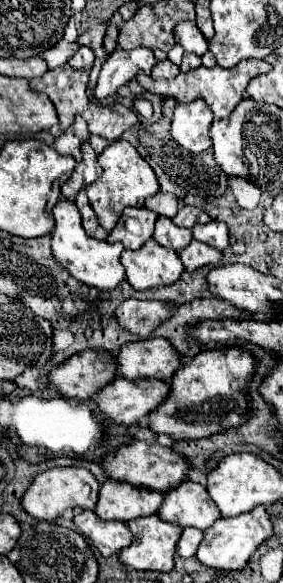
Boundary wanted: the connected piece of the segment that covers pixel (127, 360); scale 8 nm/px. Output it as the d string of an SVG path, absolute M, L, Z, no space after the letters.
M161 337L121 345L115 361L117 375L129 381L135 379L169 381L169 377L173 377L175 369L181 365L181 357L175 353L171 343Z

